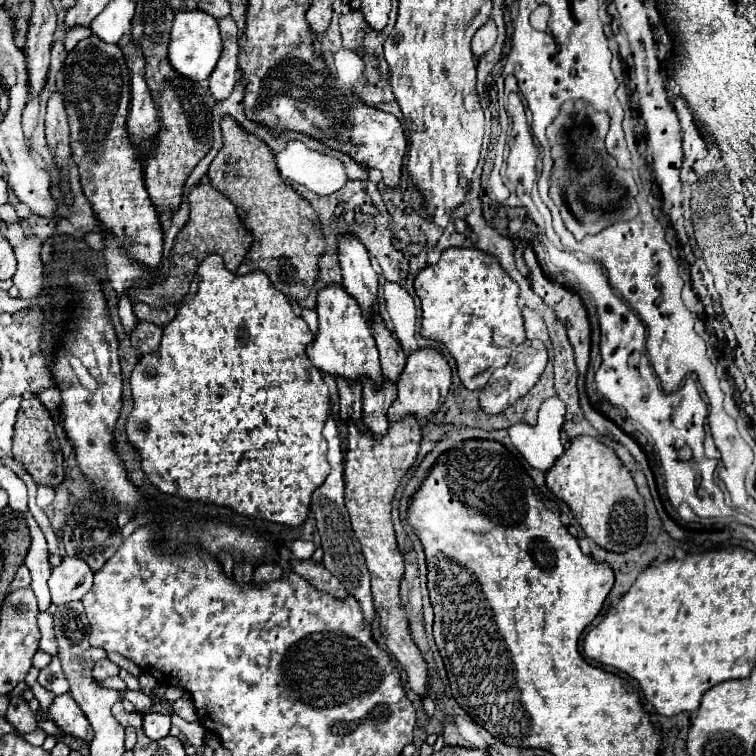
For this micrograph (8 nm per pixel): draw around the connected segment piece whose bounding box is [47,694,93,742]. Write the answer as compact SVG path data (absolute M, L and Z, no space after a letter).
M69 694L55 696L53 704L49 706L47 720L53 720L63 734L81 738L85 742L93 740L93 728L91 728L87 716L81 712L79 704Z

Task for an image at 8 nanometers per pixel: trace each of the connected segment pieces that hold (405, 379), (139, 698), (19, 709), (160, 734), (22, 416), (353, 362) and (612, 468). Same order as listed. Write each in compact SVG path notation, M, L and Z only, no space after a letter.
M421 348L417 352L411 352L405 370L397 382L397 390L399 390L397 400L389 408L387 418L393 422L393 420L403 420L405 416L415 416L419 422L427 422L443 406L449 388L451 388L451 368L445 362L445 358L439 354L439 350Z
M125 690L125 696L123 696L123 698L129 700L137 710L149 708L149 706L153 704L153 700L151 700L147 694L143 694L143 692L133 692L133 690Z
M21 696L11 698L5 718L15 728L17 734L29 734L29 732L35 732L37 730L37 720L35 720L33 712L29 710L27 700L23 700Z
M145 714L143 716L143 730L145 736L151 740L161 740L169 736L171 728L171 718L167 714Z
M27 396L21 402L21 408L17 412L15 422L15 436L13 436L13 458L23 462L31 478L49 488L57 488L65 480L65 466L63 466L63 454L59 450L59 440L55 436L55 422L49 414L49 410L39 402L37 396Z
M327 286L319 292L317 298L317 316L319 316L319 334L313 344L307 348L307 356L313 366L333 378L345 378L357 382L365 376L375 384L381 384L383 374L379 366L379 352L369 324L365 322L359 304L345 292L343 286Z
M577 436L549 468L547 488L563 500L583 532L603 550L629 552L645 538L645 502L615 450L593 436Z

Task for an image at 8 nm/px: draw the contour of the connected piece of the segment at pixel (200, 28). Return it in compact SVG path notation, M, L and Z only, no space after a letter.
M187 10L187 12L175 14L173 26L169 32L167 58L173 70L177 70L183 78L189 78L193 82L207 80L213 68L217 66L221 50L223 50L223 40L219 34L219 24L211 14L205 14L201 10Z

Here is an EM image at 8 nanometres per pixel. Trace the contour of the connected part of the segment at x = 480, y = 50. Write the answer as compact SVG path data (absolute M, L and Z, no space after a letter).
M489 20L473 36L473 54L475 54L475 58L481 58L487 50L491 50L491 46L495 44L495 38L497 38L497 28L495 28L495 22Z

